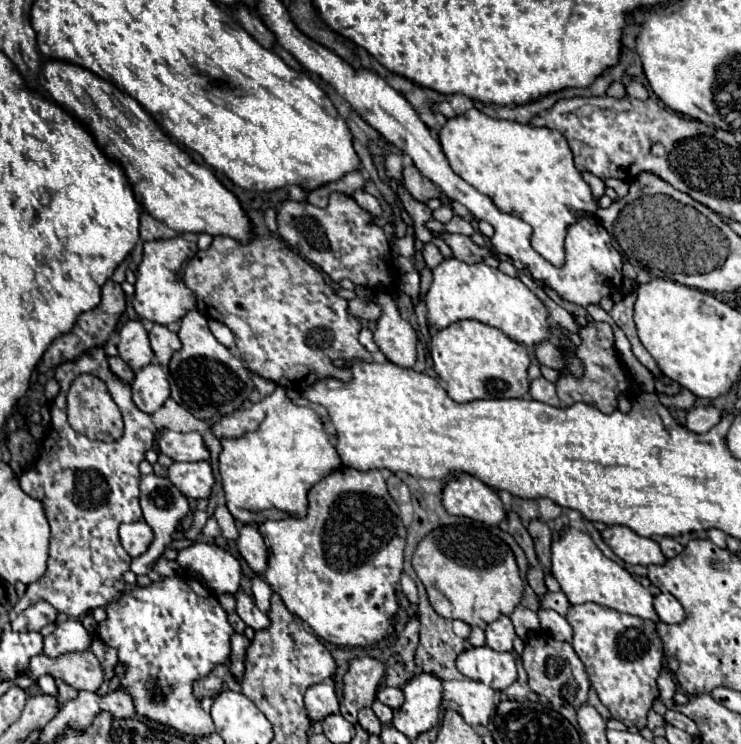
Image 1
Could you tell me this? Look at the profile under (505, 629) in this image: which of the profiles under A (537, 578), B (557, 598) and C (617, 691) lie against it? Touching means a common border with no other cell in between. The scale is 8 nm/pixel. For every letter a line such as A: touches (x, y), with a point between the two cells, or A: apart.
A: apart
B: apart
C: apart

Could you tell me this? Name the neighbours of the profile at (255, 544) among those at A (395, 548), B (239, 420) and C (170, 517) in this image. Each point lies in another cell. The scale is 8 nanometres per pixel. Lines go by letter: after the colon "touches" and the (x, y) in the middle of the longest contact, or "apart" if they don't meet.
A: touches (265, 547)
B: touches (249, 523)
C: apart

